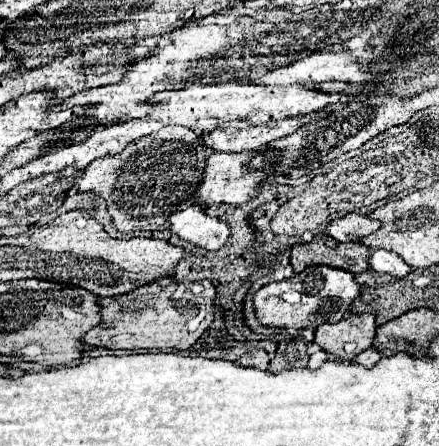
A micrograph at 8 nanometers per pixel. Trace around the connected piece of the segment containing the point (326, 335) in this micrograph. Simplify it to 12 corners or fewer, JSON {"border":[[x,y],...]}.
{"border":[[350,315],[316,329],[314,343],[340,361],[370,349],[376,317]]}

